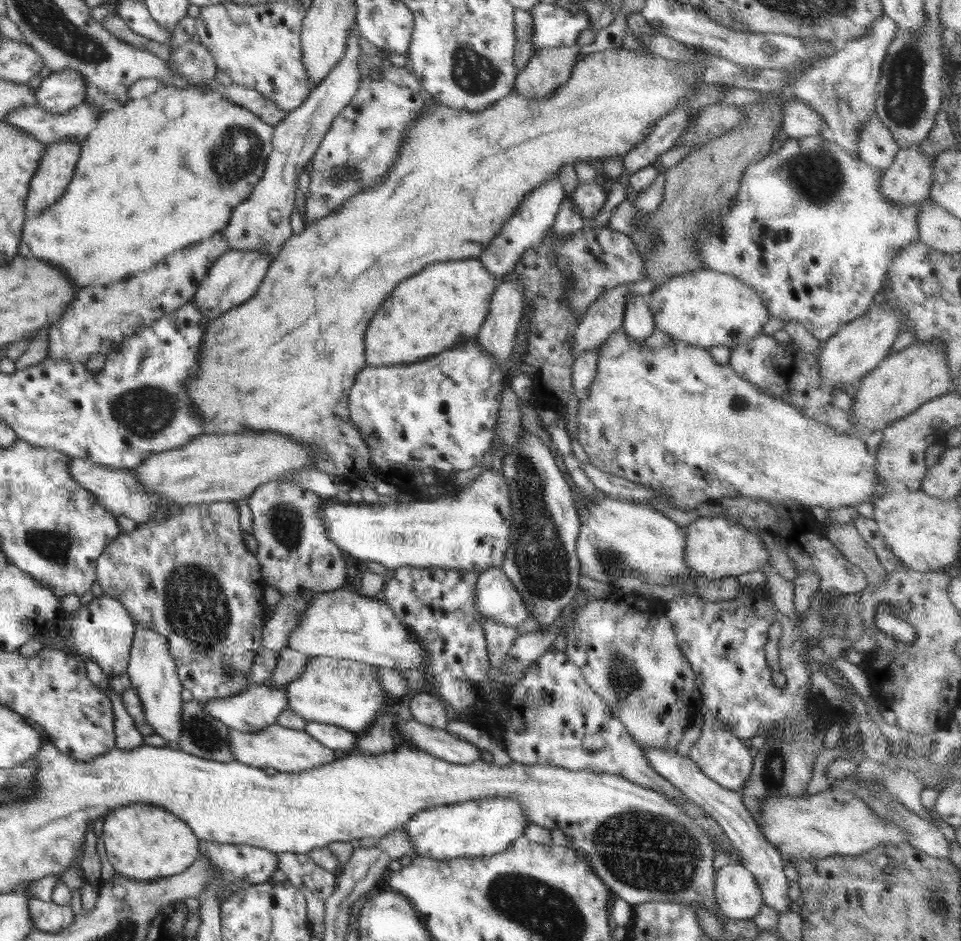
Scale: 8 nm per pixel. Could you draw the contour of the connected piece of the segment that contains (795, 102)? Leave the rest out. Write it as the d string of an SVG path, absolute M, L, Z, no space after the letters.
M798 98L789 100L783 106L782 122L788 138L798 139L828 132L823 116Z

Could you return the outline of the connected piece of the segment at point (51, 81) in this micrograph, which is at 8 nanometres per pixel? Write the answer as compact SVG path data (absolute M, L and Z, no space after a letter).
M65 68L44 77L35 93L38 104L46 112L64 114L86 100L87 81L78 70Z

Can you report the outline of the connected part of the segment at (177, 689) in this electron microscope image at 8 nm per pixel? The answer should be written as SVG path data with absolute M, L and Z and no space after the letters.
M141 624L135 625L135 639L131 646L131 660L126 673L130 676L131 687L140 697L145 721L152 725L155 734L168 740L169 745L175 748L183 732L182 692L183 686L176 670L176 663L169 653L166 638L150 629L144 629Z

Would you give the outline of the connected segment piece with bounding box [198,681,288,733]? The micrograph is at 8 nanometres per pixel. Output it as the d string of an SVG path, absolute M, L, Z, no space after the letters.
M264 681L260 682L258 684L250 684L248 685L248 688L245 688L245 690L242 690L242 692L237 692L235 695L232 695L230 698L215 698L214 700L210 699L206 702L198 702L203 703L203 708L205 708L205 711L214 718L217 718L222 724L225 724L230 729L236 729L240 732L258 732L259 730L264 730L267 726L270 726L271 724L274 724L276 722L276 717L283 711L288 709L288 699L287 699L287 692L286 692L286 685L285 686L271 686L269 682Z

